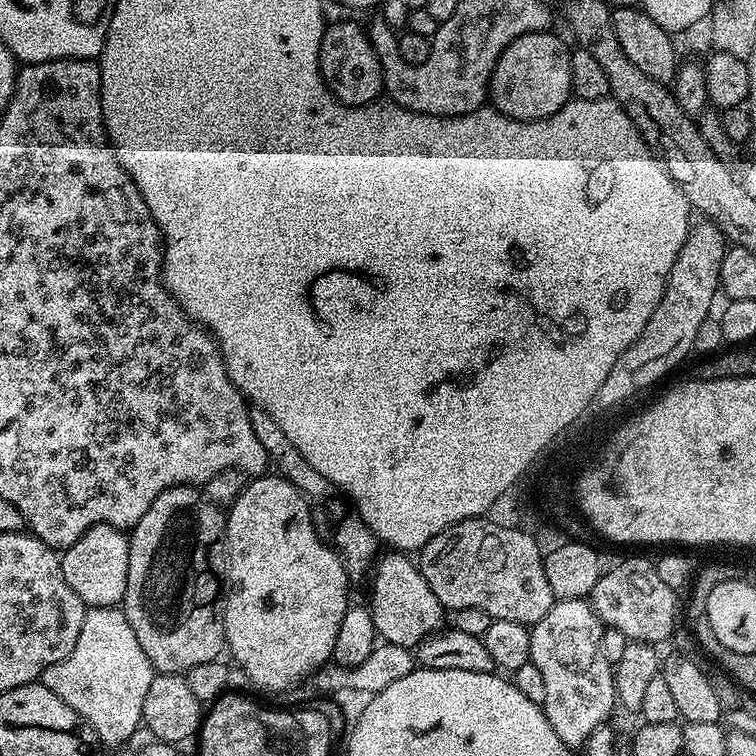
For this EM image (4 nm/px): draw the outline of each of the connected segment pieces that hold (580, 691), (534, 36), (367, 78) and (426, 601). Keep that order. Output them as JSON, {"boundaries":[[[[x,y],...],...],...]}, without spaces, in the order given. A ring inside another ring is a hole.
{"boundaries":[[[[587,599],[556,600],[551,610],[530,628],[530,663],[538,666],[546,685],[544,713],[550,726],[554,726],[554,734],[573,750],[583,749],[586,738],[598,726],[609,723],[608,715],[617,707],[613,669],[600,659],[604,629]]],[[[555,31],[547,32],[531,32],[530,34],[522,34],[522,38],[518,38],[514,42],[510,42],[510,46],[506,46],[506,50],[498,58],[498,62],[492,71],[492,80],[488,83],[488,95],[490,97],[491,107],[497,112],[501,112],[503,116],[509,116],[515,120],[545,120],[547,116],[552,116],[558,110],[562,110],[562,106],[568,103],[572,96],[572,79],[570,78],[570,48],[567,48],[558,37]]],[[[340,20],[325,27],[320,43],[320,73],[326,86],[343,104],[371,104],[379,101],[384,92],[382,66],[363,23]]],[[[399,550],[385,553],[374,564],[372,624],[383,643],[415,649],[416,645],[445,627],[446,609],[442,602],[438,602],[434,590],[430,590],[415,559]]]]}

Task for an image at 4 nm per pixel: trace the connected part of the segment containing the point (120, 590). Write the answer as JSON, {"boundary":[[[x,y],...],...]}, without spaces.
{"boundary":[[[108,524],[94,526],[78,542],[74,542],[74,546],[63,549],[60,565],[66,582],[70,582],[70,590],[74,590],[88,608],[115,608],[126,594],[130,566],[128,536]]]}

